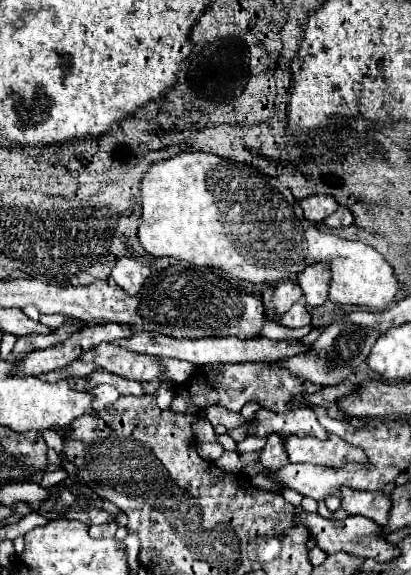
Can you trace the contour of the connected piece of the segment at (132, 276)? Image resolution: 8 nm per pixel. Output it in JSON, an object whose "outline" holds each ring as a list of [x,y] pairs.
{"outline":[[[122,257],[112,269],[114,283],[120,285],[128,295],[136,295],[148,275],[150,275],[150,267],[142,265],[134,257]]]}

